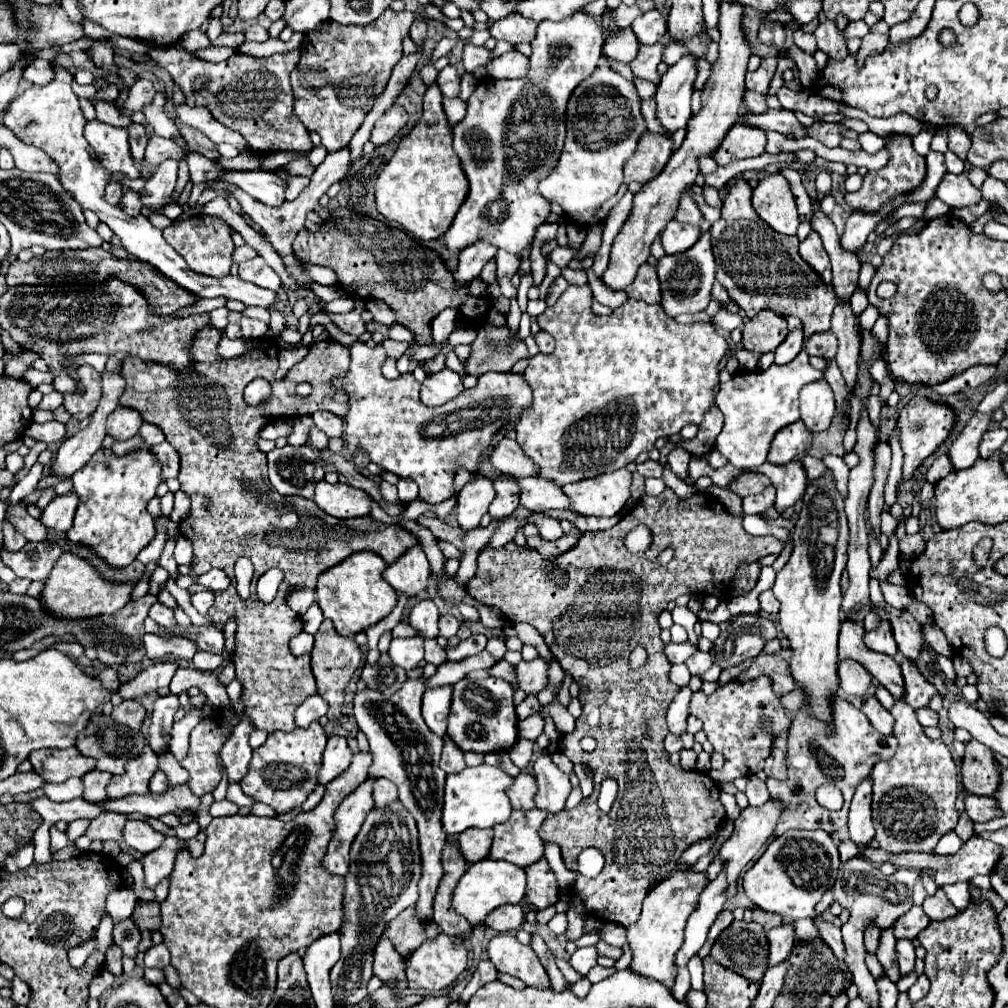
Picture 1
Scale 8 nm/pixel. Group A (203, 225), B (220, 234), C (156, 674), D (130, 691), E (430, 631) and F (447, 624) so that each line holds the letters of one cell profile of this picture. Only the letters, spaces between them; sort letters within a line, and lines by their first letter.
A B
C D
E
F

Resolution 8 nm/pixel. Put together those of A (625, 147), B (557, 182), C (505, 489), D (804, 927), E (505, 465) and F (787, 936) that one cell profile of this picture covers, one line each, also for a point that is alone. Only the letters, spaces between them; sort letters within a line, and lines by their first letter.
A B
C
D
E
F

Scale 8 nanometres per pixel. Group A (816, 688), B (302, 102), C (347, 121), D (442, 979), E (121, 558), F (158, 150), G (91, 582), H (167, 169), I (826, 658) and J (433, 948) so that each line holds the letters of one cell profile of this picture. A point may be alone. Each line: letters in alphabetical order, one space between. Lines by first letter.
A I
B C
D J
E
F
G
H

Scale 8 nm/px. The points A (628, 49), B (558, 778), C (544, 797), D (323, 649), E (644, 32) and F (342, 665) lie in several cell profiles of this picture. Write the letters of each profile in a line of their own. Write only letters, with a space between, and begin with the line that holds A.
A
B C
D F
E

